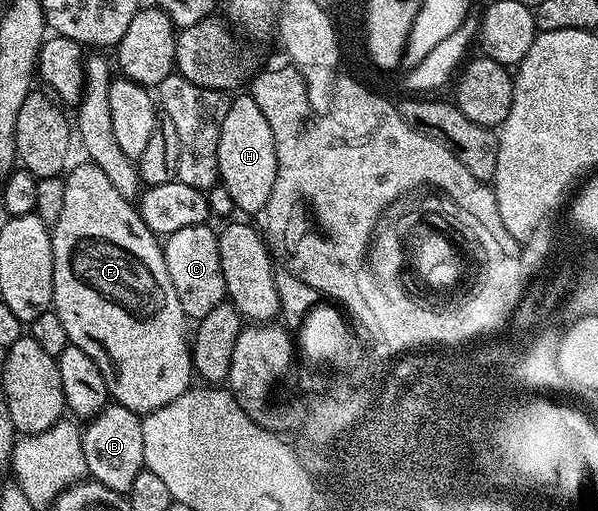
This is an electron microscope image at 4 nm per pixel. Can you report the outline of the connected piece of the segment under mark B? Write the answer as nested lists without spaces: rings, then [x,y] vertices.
[[[108,402],[101,412],[90,417],[81,428],[81,450],[85,454],[87,476],[92,481],[125,494],[133,486],[133,478],[144,471],[145,442],[140,413]]]

